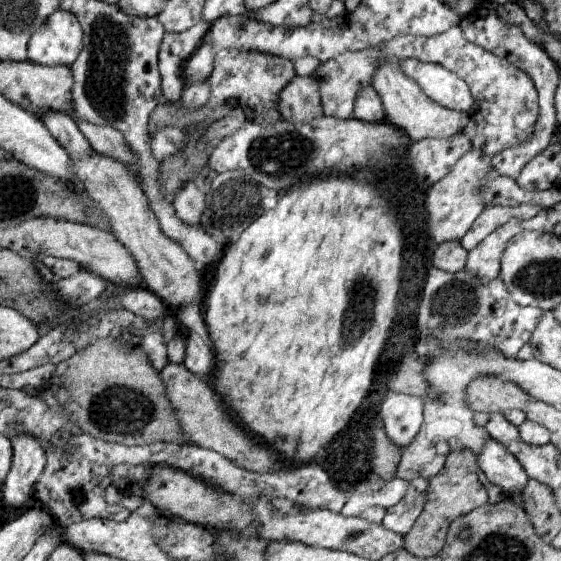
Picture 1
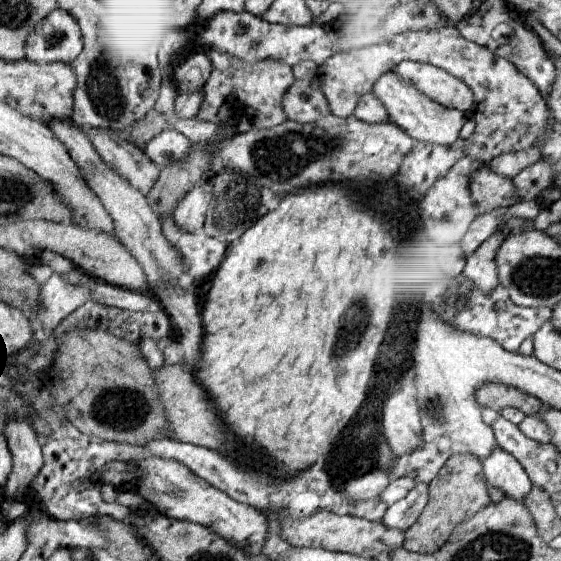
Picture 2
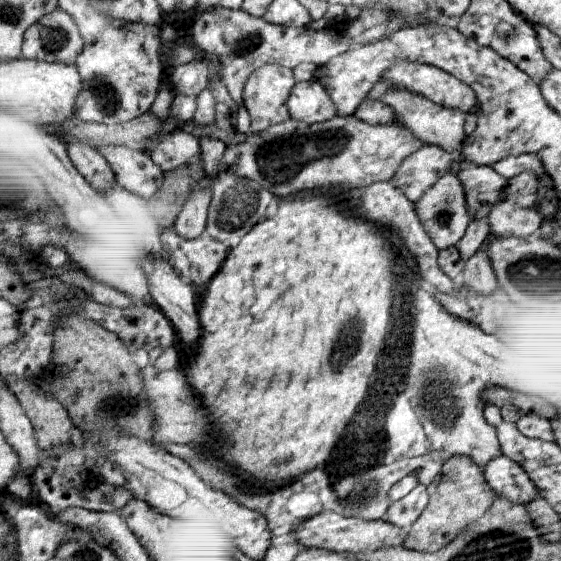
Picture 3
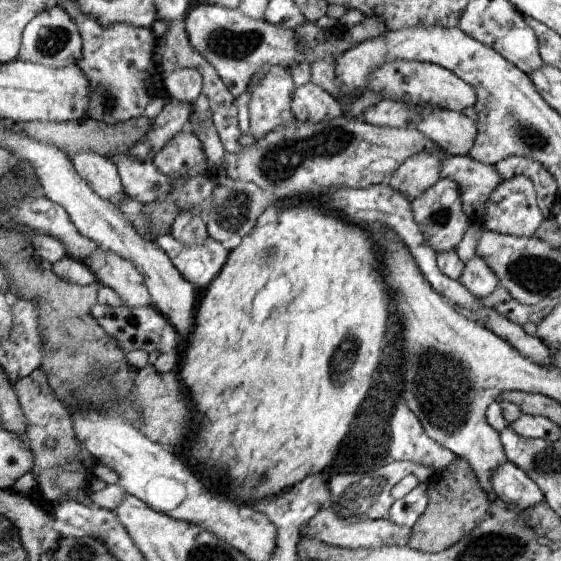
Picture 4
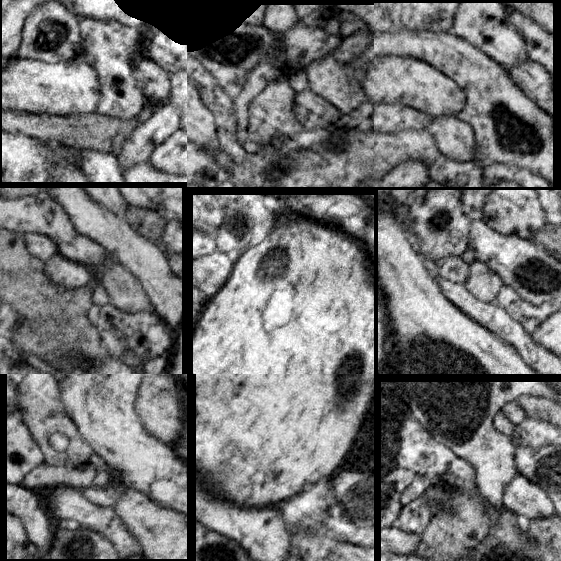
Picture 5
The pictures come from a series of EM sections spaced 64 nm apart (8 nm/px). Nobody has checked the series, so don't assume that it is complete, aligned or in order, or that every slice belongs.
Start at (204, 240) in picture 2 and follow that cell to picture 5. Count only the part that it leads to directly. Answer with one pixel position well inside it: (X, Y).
(210, 274)

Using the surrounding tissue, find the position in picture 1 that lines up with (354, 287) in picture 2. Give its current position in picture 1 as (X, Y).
(354, 287)

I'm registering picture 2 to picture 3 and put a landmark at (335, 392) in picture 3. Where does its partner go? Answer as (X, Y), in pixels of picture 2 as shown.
(335, 392)

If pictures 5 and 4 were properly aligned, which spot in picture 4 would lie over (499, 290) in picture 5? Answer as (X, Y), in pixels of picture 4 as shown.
(496, 287)

